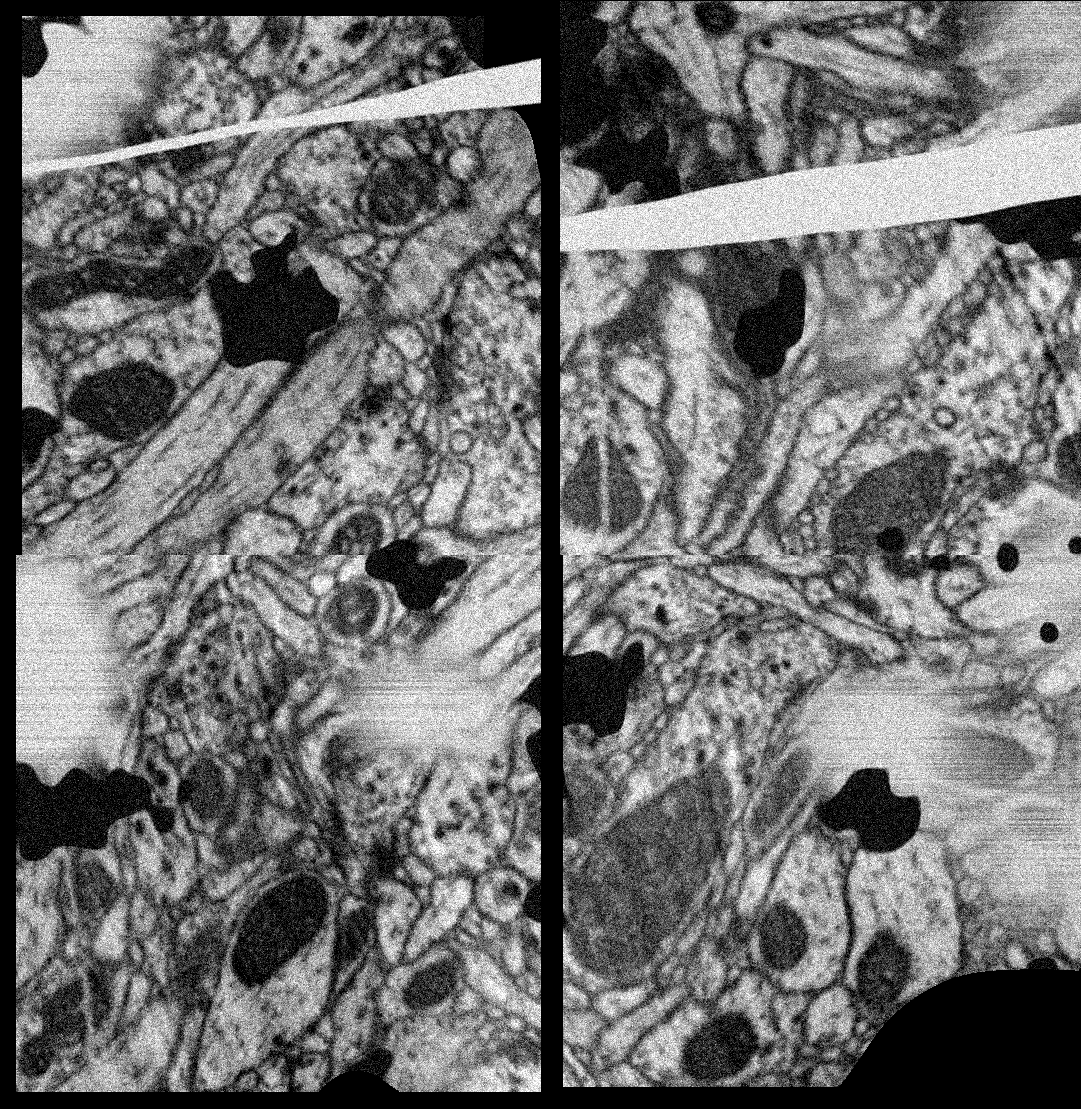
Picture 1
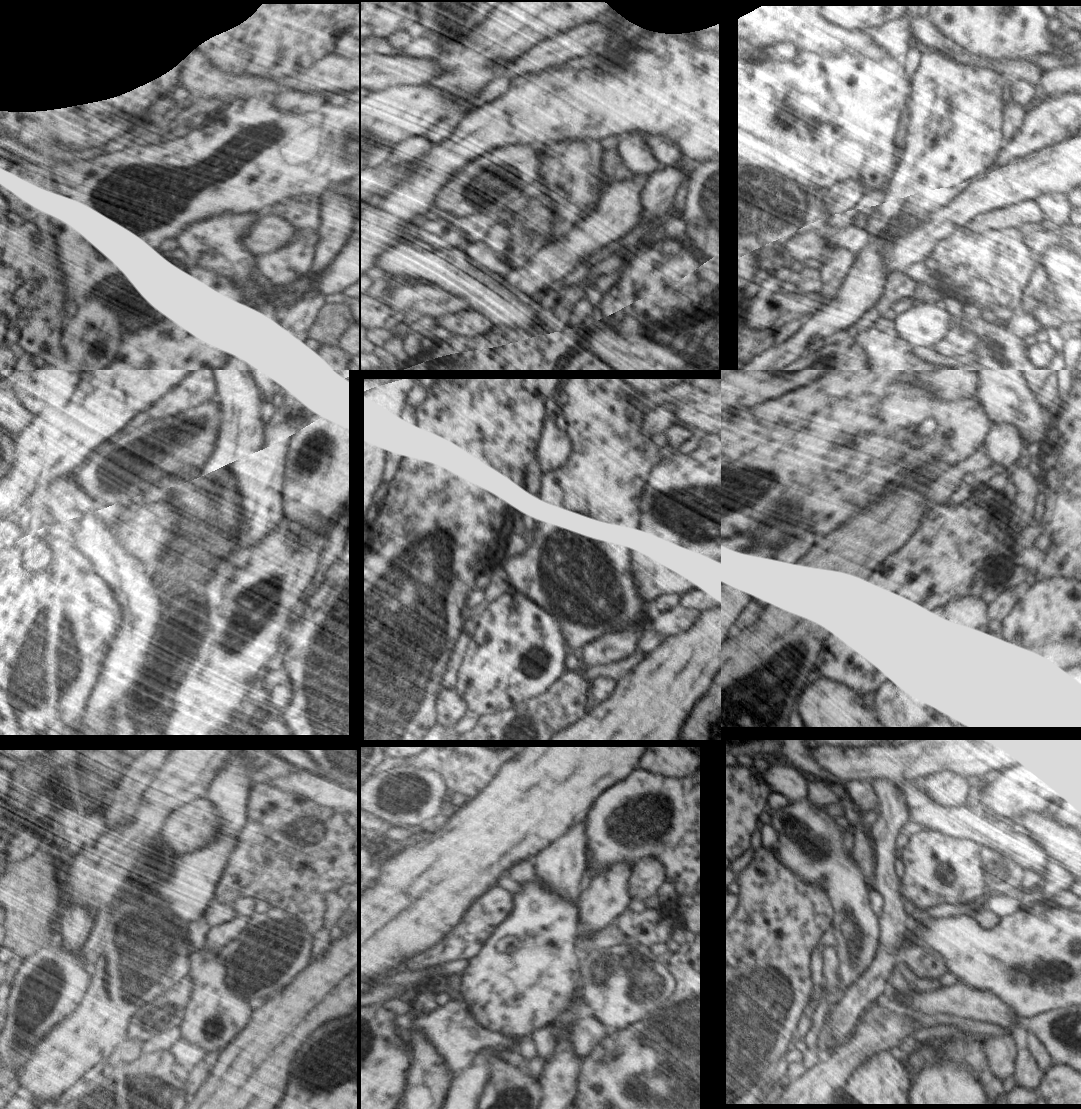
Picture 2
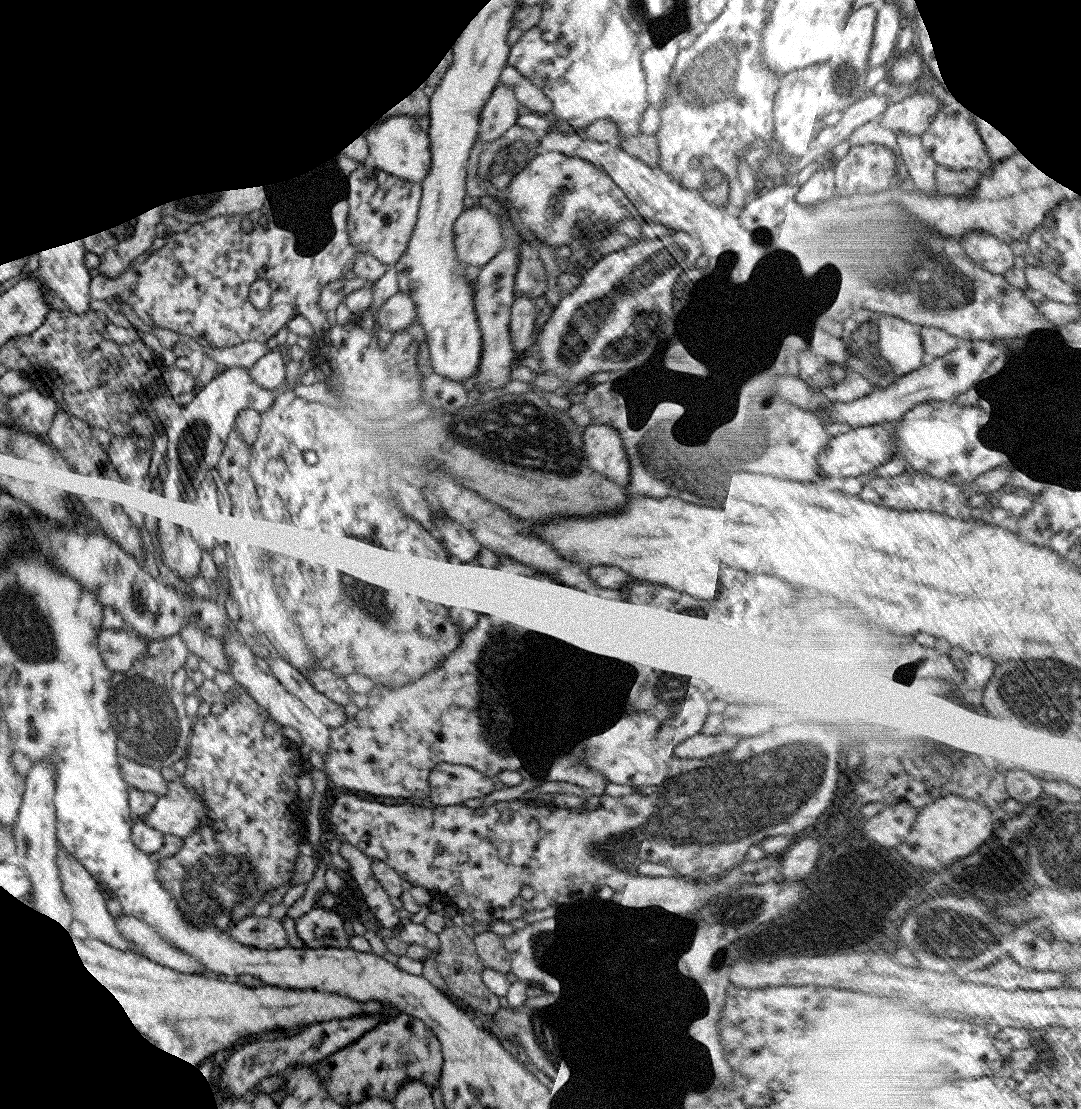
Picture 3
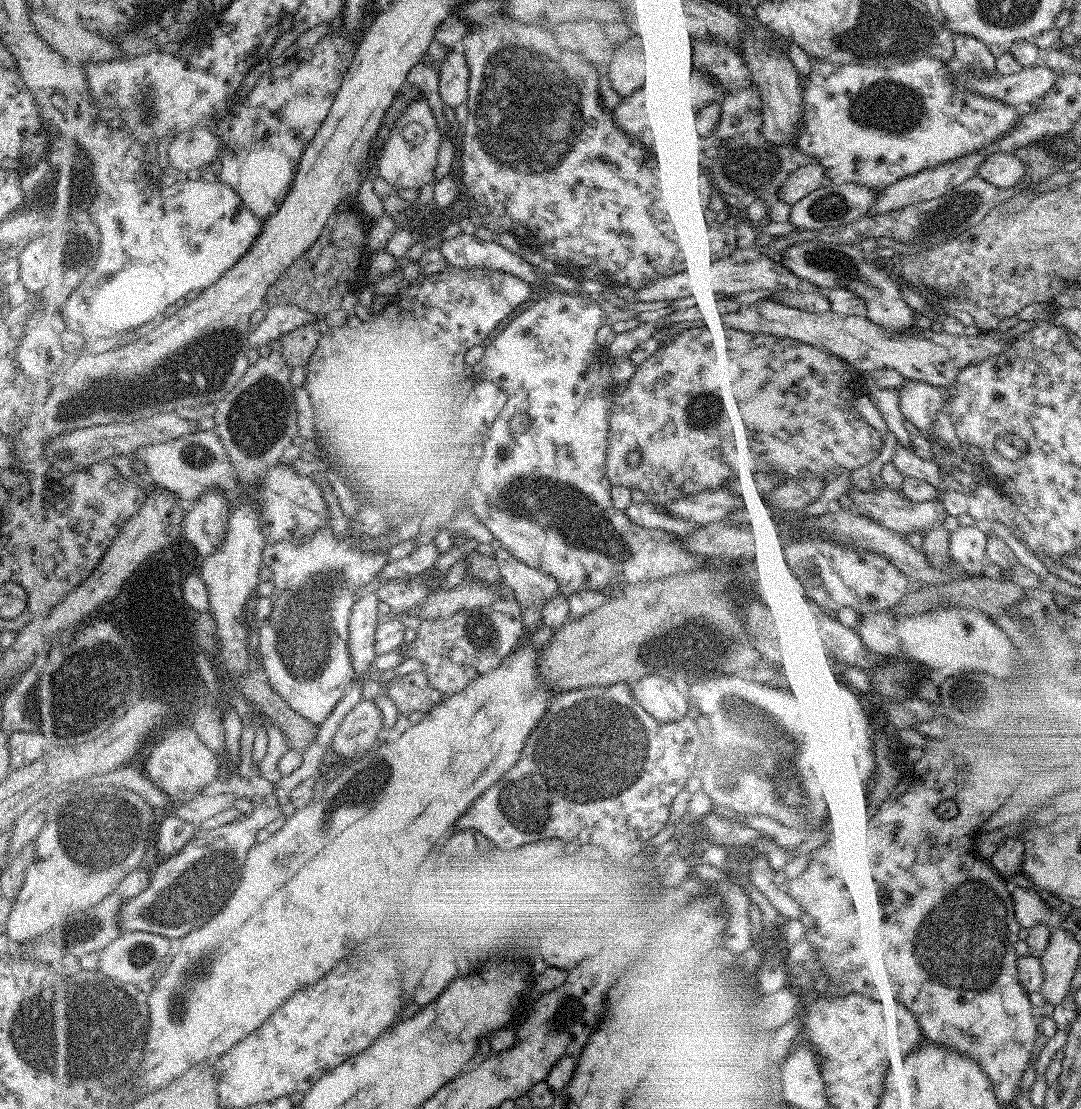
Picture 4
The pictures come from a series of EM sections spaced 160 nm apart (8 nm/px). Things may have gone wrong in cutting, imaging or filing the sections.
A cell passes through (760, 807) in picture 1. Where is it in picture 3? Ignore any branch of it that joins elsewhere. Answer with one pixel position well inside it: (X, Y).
(613, 321)

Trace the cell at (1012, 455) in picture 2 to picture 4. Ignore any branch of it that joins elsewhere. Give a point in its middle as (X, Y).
(919, 401)

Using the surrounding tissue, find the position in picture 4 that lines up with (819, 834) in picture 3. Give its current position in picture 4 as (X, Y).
(236, 648)

